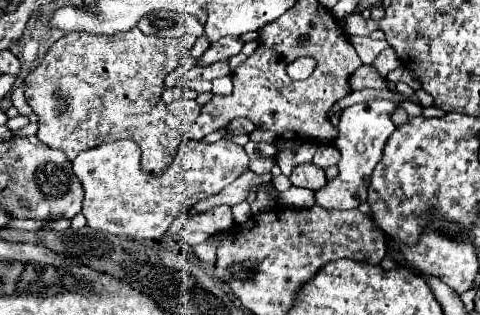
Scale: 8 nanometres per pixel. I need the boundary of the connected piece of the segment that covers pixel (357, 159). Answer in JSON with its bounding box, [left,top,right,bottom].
[314,100,396,210]

